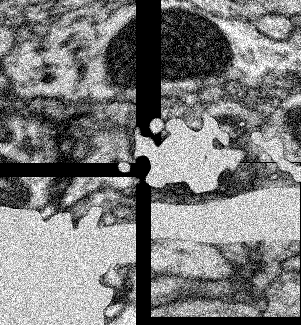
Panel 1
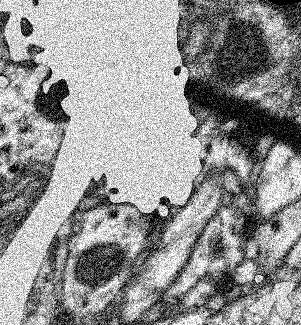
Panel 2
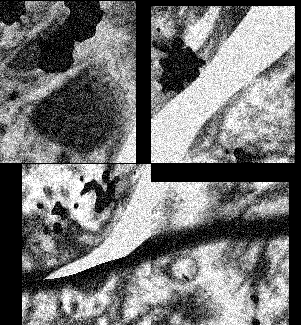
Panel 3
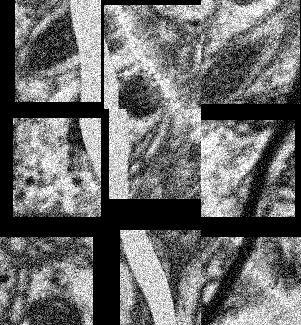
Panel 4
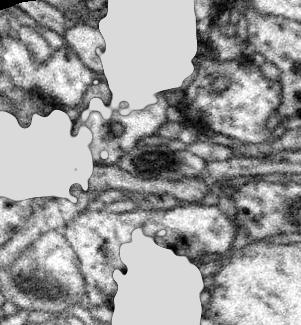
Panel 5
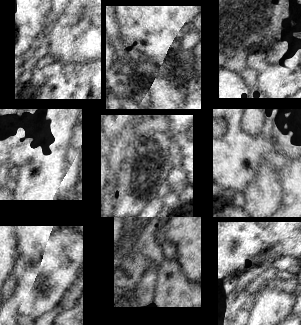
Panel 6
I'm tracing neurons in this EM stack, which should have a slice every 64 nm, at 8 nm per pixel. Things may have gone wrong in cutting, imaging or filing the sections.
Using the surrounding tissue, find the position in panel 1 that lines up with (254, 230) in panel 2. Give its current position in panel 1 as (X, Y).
(127, 295)

